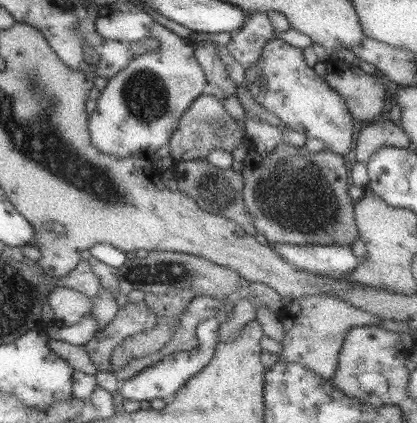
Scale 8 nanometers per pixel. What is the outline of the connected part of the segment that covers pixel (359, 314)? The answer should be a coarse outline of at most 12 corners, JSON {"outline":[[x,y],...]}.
{"outline":[[335,294],[277,310],[278,360],[330,380],[351,327],[379,316]]}

